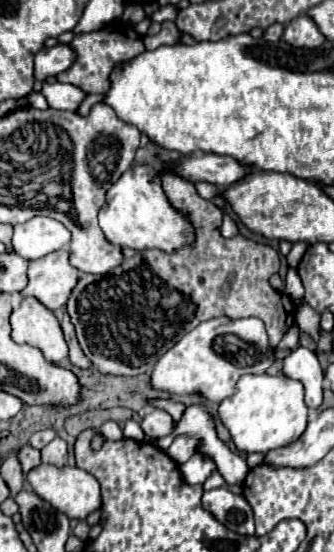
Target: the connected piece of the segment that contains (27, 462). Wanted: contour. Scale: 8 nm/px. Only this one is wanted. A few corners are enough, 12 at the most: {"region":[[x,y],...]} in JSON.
{"region":[[30,445],[18,449],[22,471],[40,465],[40,451]]}

